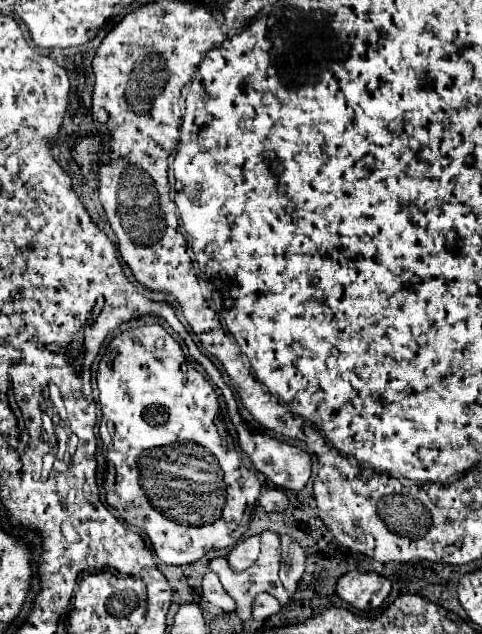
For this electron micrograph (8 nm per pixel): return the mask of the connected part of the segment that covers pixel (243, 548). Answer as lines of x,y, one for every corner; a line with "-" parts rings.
247,537
229,551
227,561
234,571
243,571
251,567
257,561
257,557
259,557
259,537

